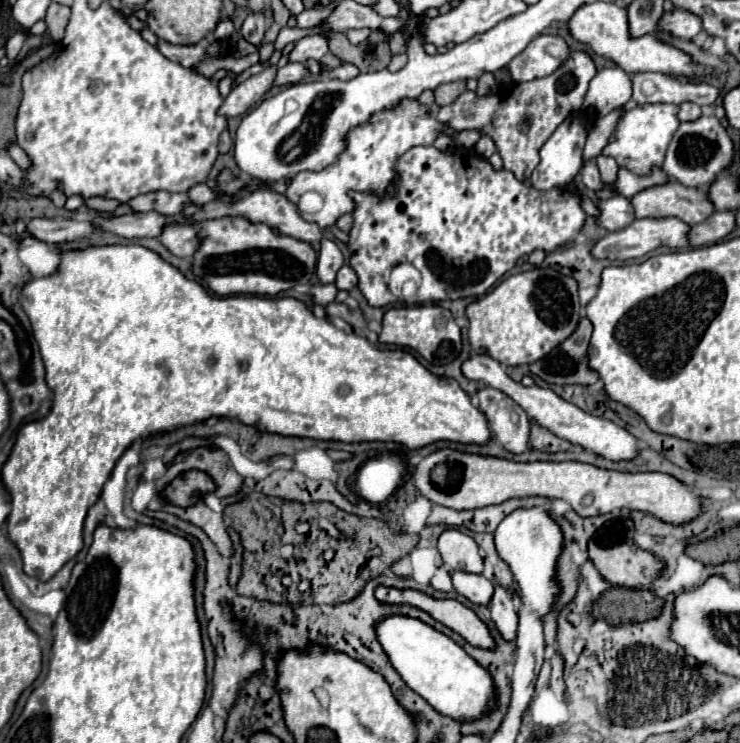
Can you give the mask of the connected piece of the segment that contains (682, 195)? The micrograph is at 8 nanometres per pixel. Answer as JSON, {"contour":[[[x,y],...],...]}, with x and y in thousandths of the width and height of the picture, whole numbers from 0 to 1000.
{"contour":[[[912,242],[891,248],[891,250],[880,250],[880,253],[872,253],[872,256],[861,258],[853,266],[853,275],[858,280],[858,291],[861,293],[918,293],[926,301],[945,301],[955,291],[961,291],[966,285],[964,275],[955,269],[953,258],[928,253],[928,250],[923,250],[923,248],[912,245]]]}

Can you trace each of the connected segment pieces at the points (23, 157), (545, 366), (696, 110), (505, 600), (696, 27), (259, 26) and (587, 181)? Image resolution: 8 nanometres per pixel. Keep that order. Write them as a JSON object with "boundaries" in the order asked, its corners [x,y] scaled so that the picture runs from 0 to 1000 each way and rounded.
{"boundaries":[[[[23,194],[12,197],[12,210],[15,210],[31,229],[39,229],[39,226],[42,226],[42,215],[36,213],[36,205],[34,205],[28,197],[23,197]]],[[[785,428],[780,444],[758,466],[715,493],[718,503],[734,509],[742,517],[804,517],[809,511],[809,503],[804,503],[793,487],[793,466],[799,450],[799,433],[793,428]]],[[[920,137],[920,140],[918,140],[915,159],[918,159],[920,164],[926,164],[926,162],[942,162],[945,156],[947,156],[947,145],[945,145],[942,140],[936,140],[936,137]]],[[[669,789],[669,799],[666,799],[666,808],[661,813],[661,824],[664,824],[664,832],[666,832],[674,853],[680,856],[680,861],[696,864],[701,826],[696,821],[691,797],[682,794],[680,789]]],[[[912,11],[909,16],[896,16],[896,24],[891,27],[891,40],[904,43],[907,48],[915,48],[915,51],[934,54],[950,38],[947,38],[947,27],[939,19]]],[[[347,16],[347,19],[336,19],[326,35],[326,46],[331,54],[336,54],[339,59],[353,59],[355,46],[358,46],[358,19]]],[[[788,218],[785,245],[788,245],[788,250],[796,253],[796,256],[812,256],[812,253],[818,253],[818,250],[812,248],[812,240],[809,240],[809,226],[807,226],[807,221],[801,221],[801,218]]]]}

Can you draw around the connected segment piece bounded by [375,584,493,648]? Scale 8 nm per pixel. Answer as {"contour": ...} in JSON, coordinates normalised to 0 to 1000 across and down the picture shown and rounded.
{"contour":[[[512,786],[507,791],[507,802],[512,810],[526,810],[526,813],[547,810],[547,813],[564,816],[564,818],[580,824],[588,834],[593,834],[612,851],[618,851],[620,856],[626,856],[636,869],[666,872],[666,859],[664,859],[658,843],[645,832],[645,826],[636,818],[626,816],[623,810],[618,810],[612,805],[591,808],[591,805],[585,805],[574,797],[558,794],[558,791],[539,794],[539,791],[520,789],[520,786]]]}

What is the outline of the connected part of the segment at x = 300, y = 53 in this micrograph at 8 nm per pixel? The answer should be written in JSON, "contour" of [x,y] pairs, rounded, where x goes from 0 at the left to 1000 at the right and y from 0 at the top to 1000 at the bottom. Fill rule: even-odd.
{"contour":[[[426,46],[426,48],[412,48],[407,54],[399,57],[396,67],[391,70],[388,81],[391,83],[407,83],[407,86],[415,86],[415,81],[434,81],[442,70],[442,57],[436,48]]]}

